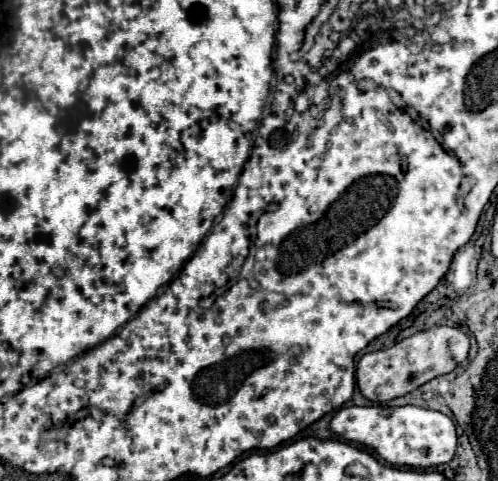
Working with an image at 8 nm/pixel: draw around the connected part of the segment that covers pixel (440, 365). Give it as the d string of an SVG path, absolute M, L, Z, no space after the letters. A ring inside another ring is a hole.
M434 326L430 330L416 332L414 336L394 344L388 350L376 350L364 354L356 368L356 382L360 392L368 400L388 402L392 398L412 392L414 388L430 382L436 376L452 372L454 366L466 362L468 352L470 352L470 338L462 330L450 326Z

